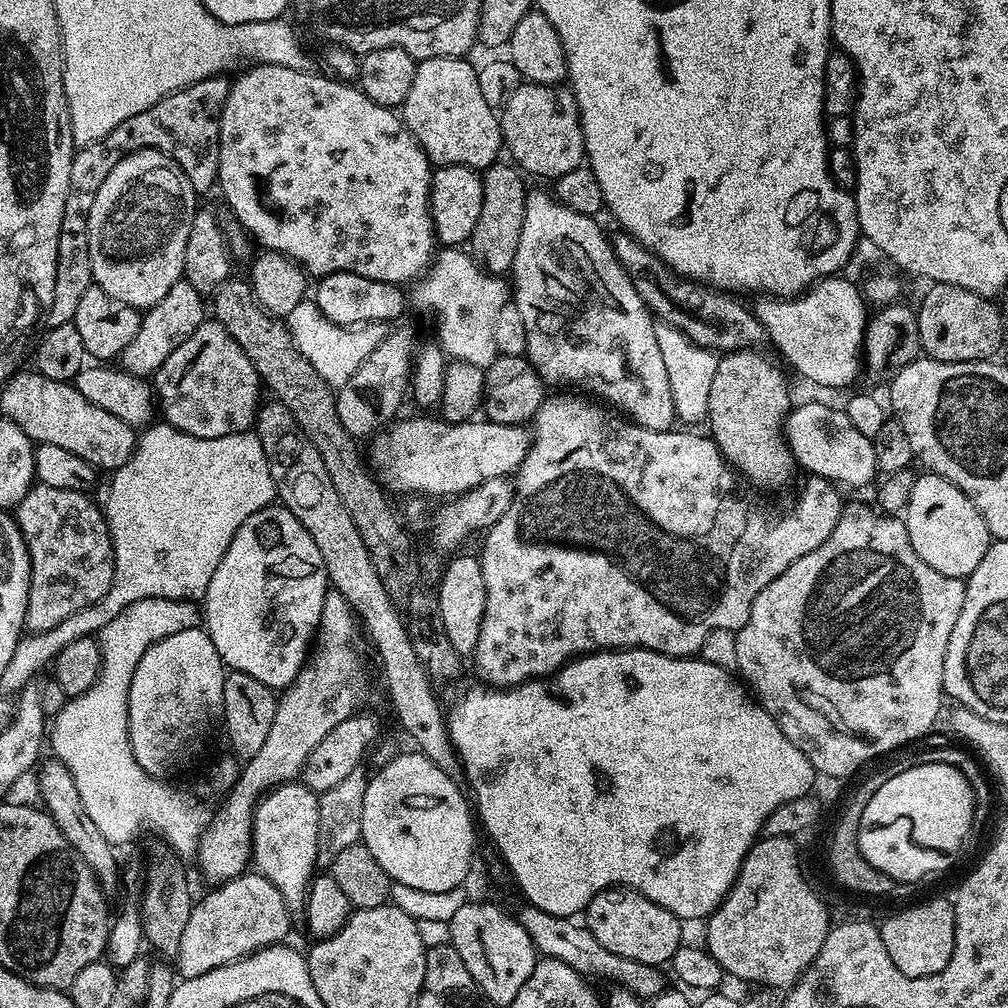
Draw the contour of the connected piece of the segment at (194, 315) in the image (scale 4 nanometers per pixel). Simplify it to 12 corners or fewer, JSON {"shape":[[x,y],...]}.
{"shape":[[188,280],[141,315],[119,367],[151,377],[204,324]]}

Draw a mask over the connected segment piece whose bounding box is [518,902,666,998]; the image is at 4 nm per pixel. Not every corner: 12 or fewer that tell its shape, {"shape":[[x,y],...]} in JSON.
{"shape":[[518,912],[541,957],[585,978],[616,980],[636,996],[665,991],[654,964],[610,954],[583,923]]}

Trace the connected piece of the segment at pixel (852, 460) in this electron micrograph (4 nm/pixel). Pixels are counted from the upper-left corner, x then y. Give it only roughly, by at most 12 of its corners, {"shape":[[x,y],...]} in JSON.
{"shape":[[797,403],[783,437],[805,473],[864,488],[872,440],[843,407]]}

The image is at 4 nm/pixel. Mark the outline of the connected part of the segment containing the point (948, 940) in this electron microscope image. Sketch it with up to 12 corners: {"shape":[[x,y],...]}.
{"shape":[[948,900],[912,904],[879,925],[904,976],[946,970],[956,915]]}

